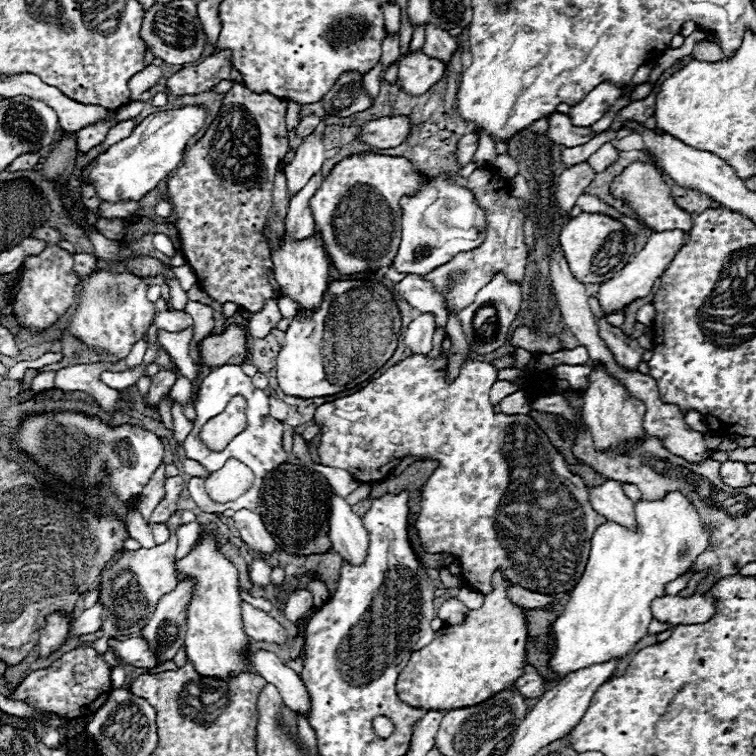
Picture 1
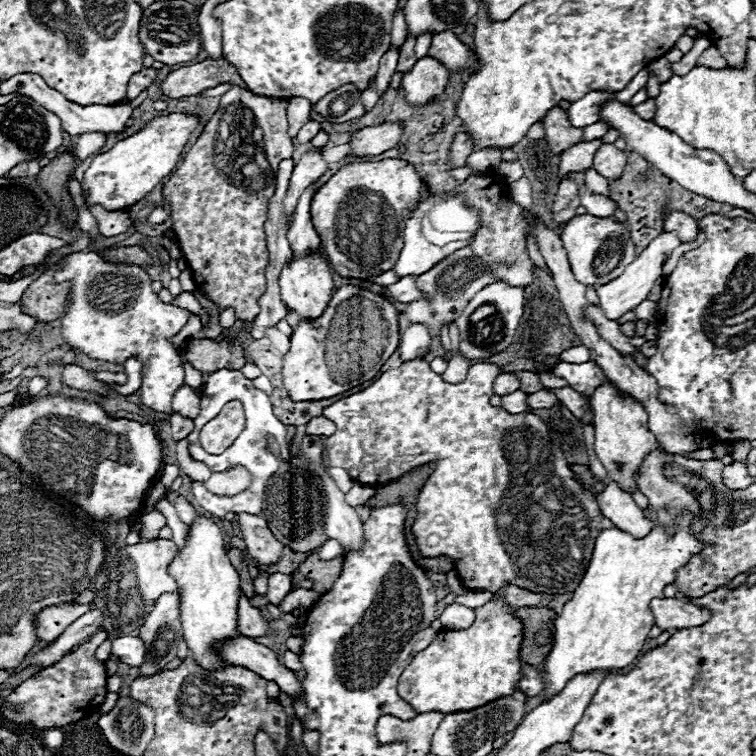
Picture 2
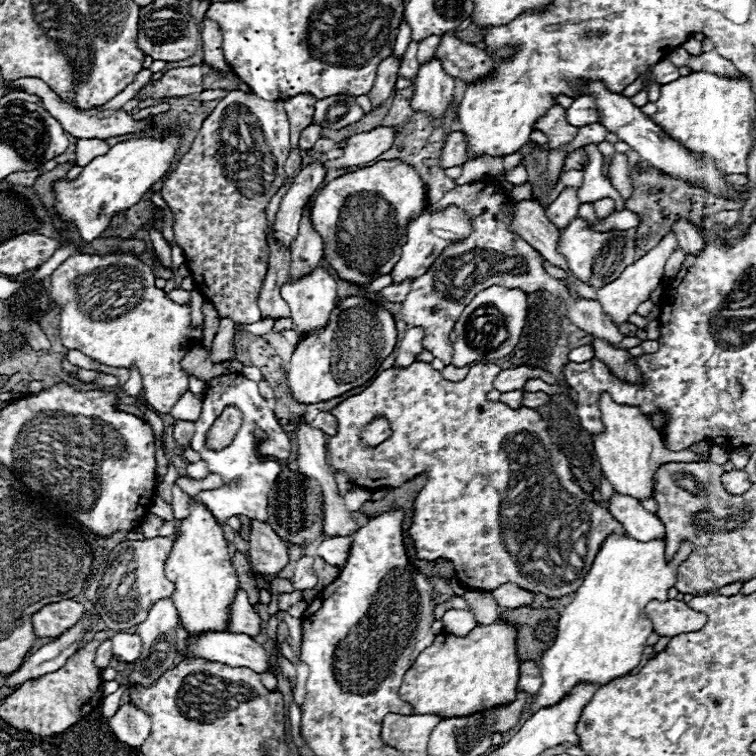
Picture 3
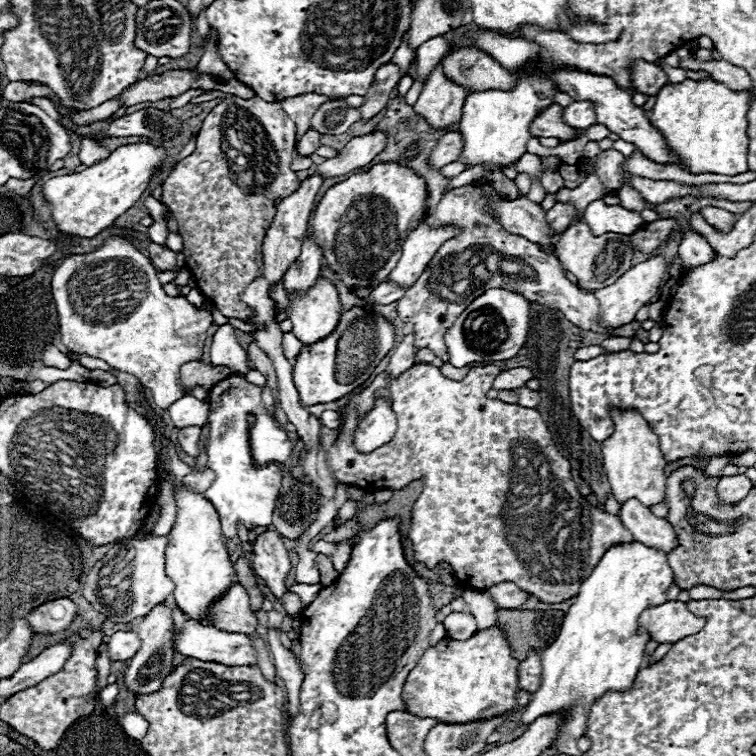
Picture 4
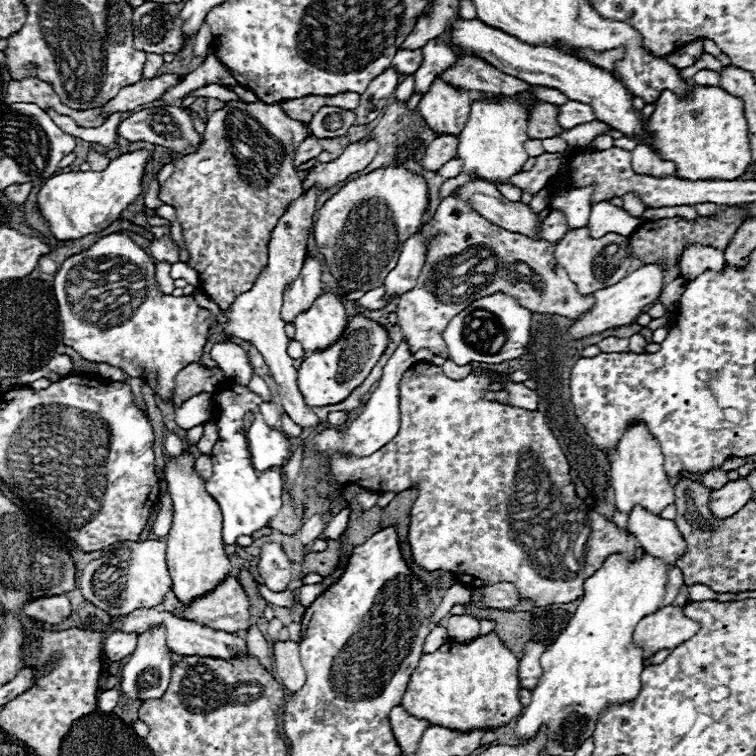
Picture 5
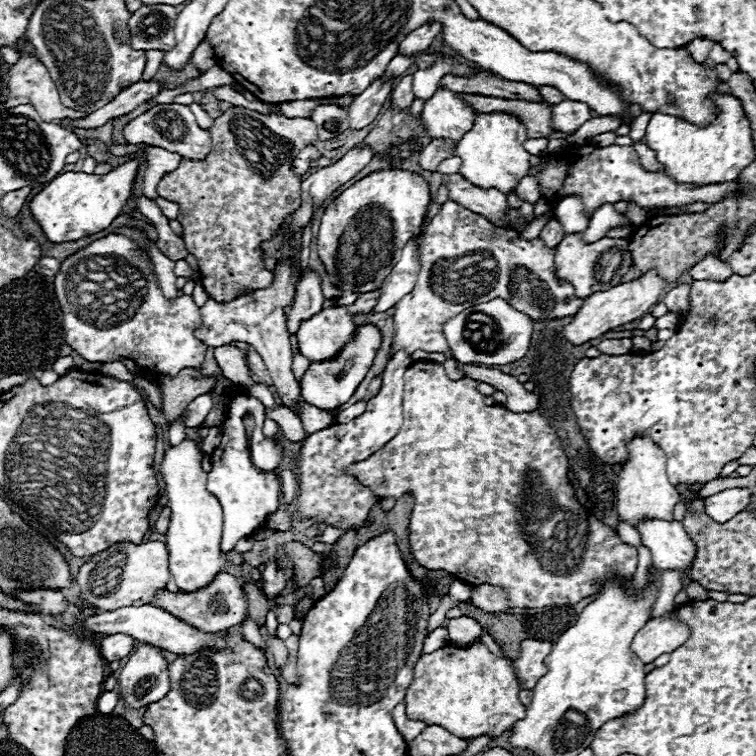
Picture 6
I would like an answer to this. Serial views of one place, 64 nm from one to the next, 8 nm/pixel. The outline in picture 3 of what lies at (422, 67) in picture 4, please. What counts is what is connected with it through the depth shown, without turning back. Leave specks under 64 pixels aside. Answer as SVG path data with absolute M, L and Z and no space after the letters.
M428 36L422 42L418 42L418 62L426 64L432 58L436 58L438 46L440 46L440 38L438 36Z

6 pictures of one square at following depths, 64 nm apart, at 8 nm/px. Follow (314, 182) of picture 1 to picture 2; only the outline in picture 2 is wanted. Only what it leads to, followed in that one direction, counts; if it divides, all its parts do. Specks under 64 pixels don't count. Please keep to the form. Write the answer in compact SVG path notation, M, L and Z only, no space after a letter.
M316 186L308 188L296 206L296 214L292 220L292 228L288 232L288 242L290 248L298 254L298 256L308 256L310 252L318 252L320 250L320 236L312 224L312 216L310 216L310 204L312 198L316 194L314 190Z

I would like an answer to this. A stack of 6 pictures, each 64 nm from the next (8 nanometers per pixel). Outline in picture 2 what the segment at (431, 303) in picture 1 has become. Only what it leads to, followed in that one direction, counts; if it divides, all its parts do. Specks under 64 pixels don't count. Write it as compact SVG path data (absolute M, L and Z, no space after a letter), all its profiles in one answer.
M404 276L402 280L398 280L396 284L390 284L386 288L386 294L390 300L398 300L398 302L408 302L420 296L420 290L416 290L414 286L414 276Z

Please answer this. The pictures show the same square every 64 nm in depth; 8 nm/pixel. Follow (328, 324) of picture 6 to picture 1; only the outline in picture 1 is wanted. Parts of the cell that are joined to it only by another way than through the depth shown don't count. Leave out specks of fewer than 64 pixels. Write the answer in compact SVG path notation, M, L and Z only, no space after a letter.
M318 232L314 238L302 242L292 242L290 236L286 234L280 250L272 252L272 262L276 270L276 282L284 290L284 296L292 298L298 304L298 308L306 312L314 312L316 308L320 308L324 300L324 292L330 282L330 274L328 274L328 256L320 244Z

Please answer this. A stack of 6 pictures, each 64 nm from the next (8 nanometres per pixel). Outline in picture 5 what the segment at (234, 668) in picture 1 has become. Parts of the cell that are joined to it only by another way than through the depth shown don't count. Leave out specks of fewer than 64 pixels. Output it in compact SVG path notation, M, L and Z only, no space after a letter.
M184 450L178 458L170 456L164 466L164 480L174 508L172 528L166 536L168 572L172 576L174 592L184 604L216 588L230 570L230 560L222 542L222 512L218 502L206 492L202 476L194 470L194 462L196 458Z

